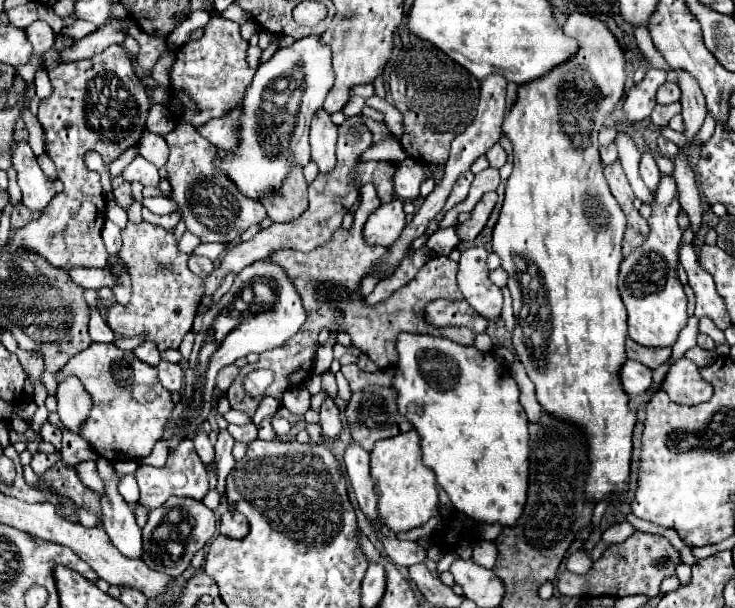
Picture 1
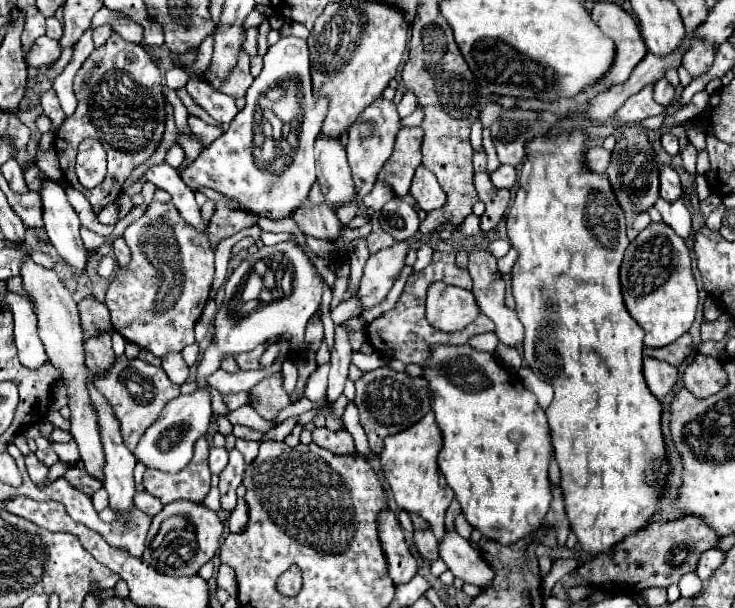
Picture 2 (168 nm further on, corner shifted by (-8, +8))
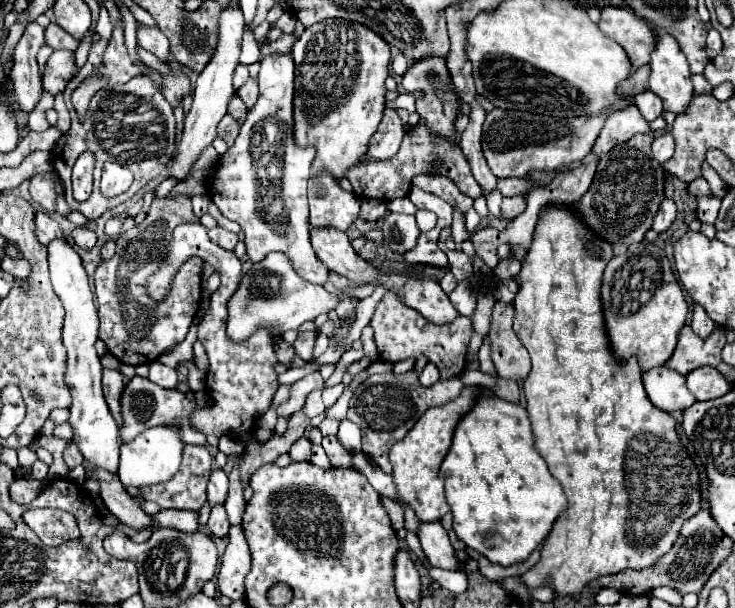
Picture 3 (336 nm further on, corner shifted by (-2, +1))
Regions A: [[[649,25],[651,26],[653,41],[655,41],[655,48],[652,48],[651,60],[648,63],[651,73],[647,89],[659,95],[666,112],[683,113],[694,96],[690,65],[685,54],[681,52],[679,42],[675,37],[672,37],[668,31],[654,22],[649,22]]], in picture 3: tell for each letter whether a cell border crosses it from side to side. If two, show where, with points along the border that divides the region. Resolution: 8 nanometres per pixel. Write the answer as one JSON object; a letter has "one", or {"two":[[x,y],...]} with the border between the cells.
{"A":"one"}

